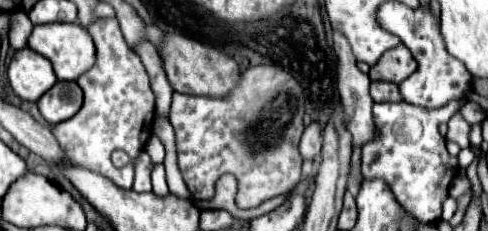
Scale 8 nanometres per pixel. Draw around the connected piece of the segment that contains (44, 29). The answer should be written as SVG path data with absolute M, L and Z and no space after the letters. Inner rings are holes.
M46 23L36 25L28 37L28 47L50 59L58 81L76 81L94 65L94 43L90 33L78 23Z

